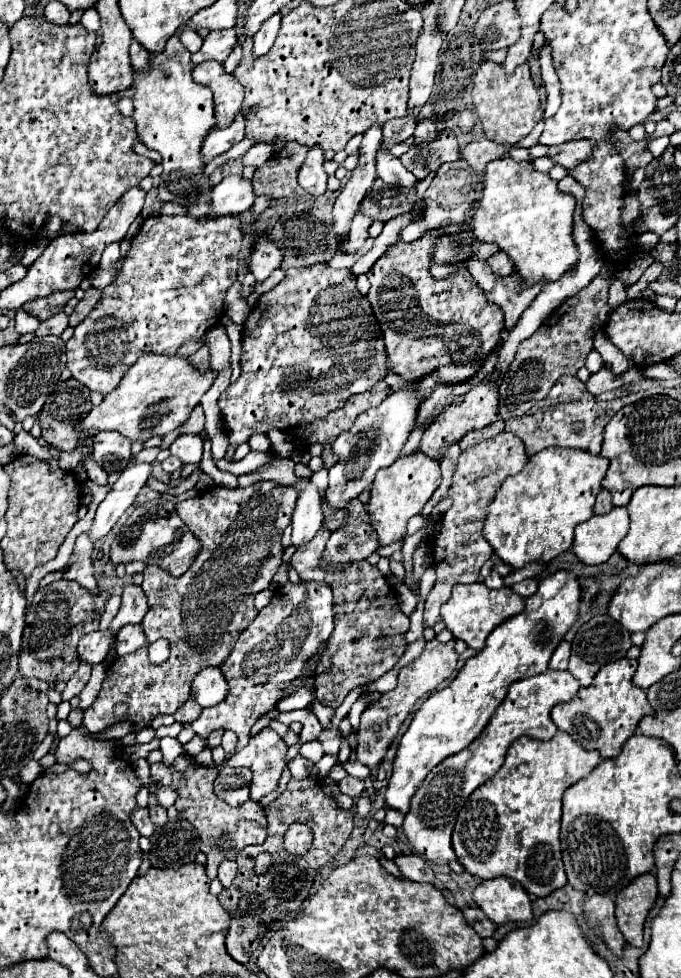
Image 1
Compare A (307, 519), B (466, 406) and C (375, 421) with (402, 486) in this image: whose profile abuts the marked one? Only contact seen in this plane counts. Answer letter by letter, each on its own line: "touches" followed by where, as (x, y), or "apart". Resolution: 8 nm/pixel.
A: apart
B: touches (427, 456)
C: touches (380, 470)

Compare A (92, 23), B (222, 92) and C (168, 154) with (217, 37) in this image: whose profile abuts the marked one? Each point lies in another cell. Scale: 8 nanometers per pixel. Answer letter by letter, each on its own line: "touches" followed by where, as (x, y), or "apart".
A: apart
B: touches (208, 60)
C: touches (190, 61)

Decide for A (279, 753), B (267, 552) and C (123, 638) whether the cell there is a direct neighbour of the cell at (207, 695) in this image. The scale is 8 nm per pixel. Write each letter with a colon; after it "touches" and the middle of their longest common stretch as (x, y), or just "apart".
A: apart
B: touches (198, 673)
C: apart

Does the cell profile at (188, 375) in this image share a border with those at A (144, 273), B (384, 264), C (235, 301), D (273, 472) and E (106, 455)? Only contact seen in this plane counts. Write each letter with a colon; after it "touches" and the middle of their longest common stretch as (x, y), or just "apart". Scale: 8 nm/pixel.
A: touches (134, 363)
B: apart
C: apart
D: apart
E: touches (118, 433)

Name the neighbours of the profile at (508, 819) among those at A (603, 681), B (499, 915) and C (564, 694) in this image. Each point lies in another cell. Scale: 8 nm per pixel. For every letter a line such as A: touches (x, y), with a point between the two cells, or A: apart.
A: touches (580, 743)
B: touches (512, 879)
C: touches (488, 779)

